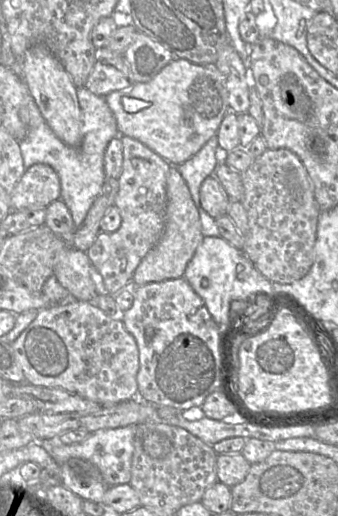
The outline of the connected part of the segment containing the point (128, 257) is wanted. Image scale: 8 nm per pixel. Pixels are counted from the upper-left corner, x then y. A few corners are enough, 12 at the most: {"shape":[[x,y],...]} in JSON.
{"shape":[[119,135],[121,225],[86,251],[112,296],[164,232],[172,166]]}

